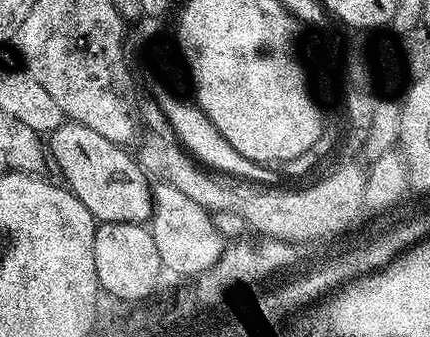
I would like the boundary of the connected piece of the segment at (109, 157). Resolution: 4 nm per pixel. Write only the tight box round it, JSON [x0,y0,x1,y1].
[45,120,152,223]

